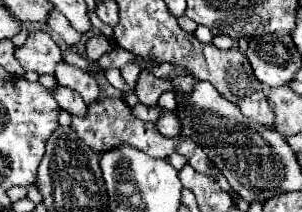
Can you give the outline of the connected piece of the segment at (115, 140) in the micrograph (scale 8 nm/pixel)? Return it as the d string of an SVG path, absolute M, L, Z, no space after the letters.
M105 98L105 100L95 102L95 106L89 106L85 118L73 116L71 128L77 132L77 136L79 136L91 150L95 150L95 152L99 152L99 154L101 154L101 152L115 150L115 148L121 148L121 146L125 146L125 144L143 150L143 152L149 154L151 158L165 158L165 160L167 160L169 154L177 152L177 154L185 156L185 158L189 160L189 164L191 164L197 172L201 172L201 174L205 174L205 176L217 180L217 178L213 176L213 170L211 170L209 162L207 162L207 154L205 154L205 150L203 150L201 146L197 146L195 142L191 142L191 140L187 140L187 138L165 138L165 136L161 136L161 134L157 132L157 128L155 128L155 122L137 120L137 118L131 114L129 106L127 106L121 98Z

